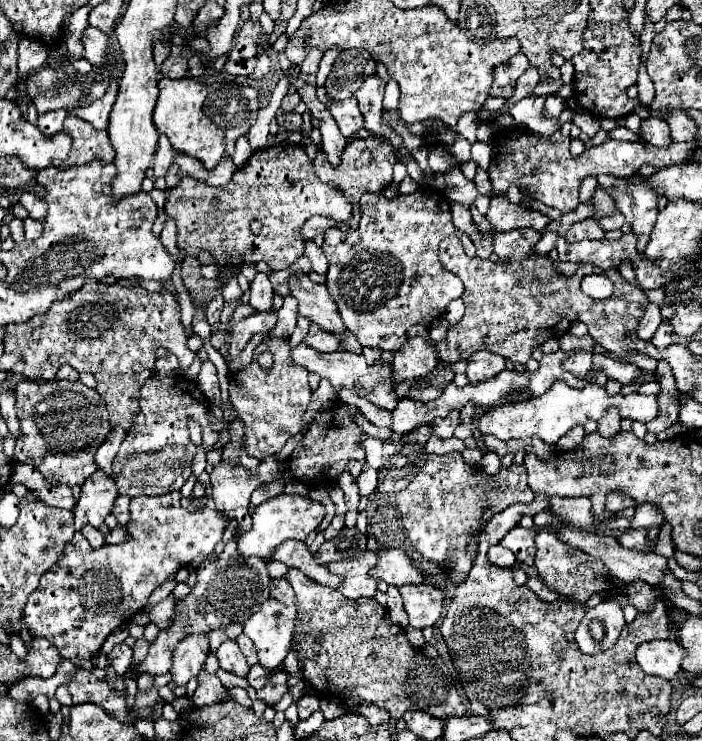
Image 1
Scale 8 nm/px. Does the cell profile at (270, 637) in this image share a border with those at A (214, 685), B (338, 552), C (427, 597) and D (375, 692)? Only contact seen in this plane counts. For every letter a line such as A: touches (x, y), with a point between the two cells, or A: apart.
A: apart
B: apart
C: apart
D: touches (295, 622)

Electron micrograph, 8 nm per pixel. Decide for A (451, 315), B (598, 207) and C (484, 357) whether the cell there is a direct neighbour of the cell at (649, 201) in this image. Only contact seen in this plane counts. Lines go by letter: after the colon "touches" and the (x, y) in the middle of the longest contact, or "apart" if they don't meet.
A: apart
B: touches (611, 195)
C: apart

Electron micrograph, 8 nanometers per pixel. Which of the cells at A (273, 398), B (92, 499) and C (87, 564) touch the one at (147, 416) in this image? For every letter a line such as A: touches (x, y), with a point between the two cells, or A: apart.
A: apart
B: touches (115, 484)
C: touches (156, 495)

